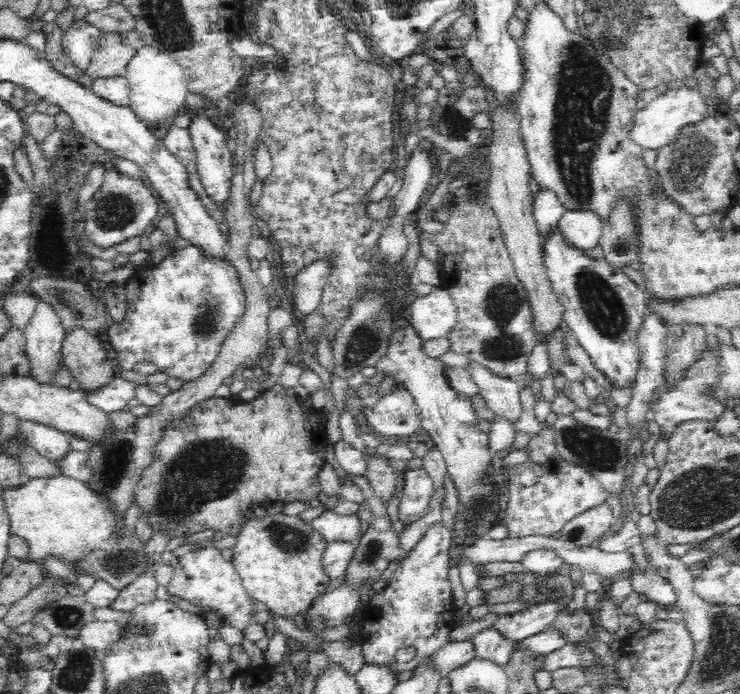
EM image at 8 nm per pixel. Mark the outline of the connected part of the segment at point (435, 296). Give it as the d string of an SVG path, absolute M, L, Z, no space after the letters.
M440 286L429 294L417 296L408 311L409 326L422 342L446 337L456 323L456 307L448 291Z

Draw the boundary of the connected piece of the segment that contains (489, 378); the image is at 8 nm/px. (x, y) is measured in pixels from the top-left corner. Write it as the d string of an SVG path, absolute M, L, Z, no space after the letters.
M470 361L465 369L491 410L498 416L508 418L512 423L516 422L522 412L519 379L496 376L489 368L474 361Z

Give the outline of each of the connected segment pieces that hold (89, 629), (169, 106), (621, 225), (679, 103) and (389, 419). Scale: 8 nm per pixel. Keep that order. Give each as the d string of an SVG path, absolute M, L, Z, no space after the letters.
M88 622L82 626L77 640L92 652L102 654L122 636L120 622Z
M144 45L127 64L125 77L130 83L130 108L138 119L162 120L178 115L178 110L185 104L188 85L184 69L171 56L158 52L155 48Z
M619 201L611 218L603 224L599 245L603 248L603 258L613 268L631 266L636 261L637 238L633 222L632 207L626 201Z
M684 85L681 88L667 89L664 94L646 104L645 108L637 110L634 116L635 124L632 128L631 138L644 149L658 150L676 140L678 132L681 132L685 127L706 120L712 114L710 112L712 104L719 107L719 112L723 111L714 96L706 98L702 92L698 91L698 87L688 88Z
M394 385L390 394L382 396L372 408L366 408L365 416L363 424L378 436L406 438L421 428L416 399L404 385Z

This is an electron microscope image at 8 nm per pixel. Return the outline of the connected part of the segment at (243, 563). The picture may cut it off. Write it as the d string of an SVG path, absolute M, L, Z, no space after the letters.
M282 511L267 513L262 518L244 519L235 535L232 564L246 592L272 615L302 619L331 582L321 563L326 544L313 531L311 523Z

